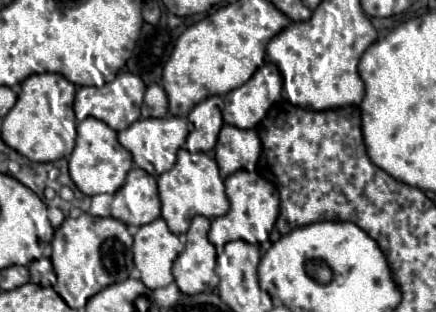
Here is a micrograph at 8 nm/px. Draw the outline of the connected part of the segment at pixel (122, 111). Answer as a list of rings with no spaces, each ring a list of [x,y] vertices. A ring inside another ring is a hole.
[[[117,73],[115,79],[111,83],[105,83],[103,87],[79,87],[75,93],[73,109],[75,109],[77,121],[83,121],[85,117],[95,117],[95,119],[107,123],[111,129],[123,131],[133,121],[139,119],[143,95],[145,95],[145,83],[137,75]]]

